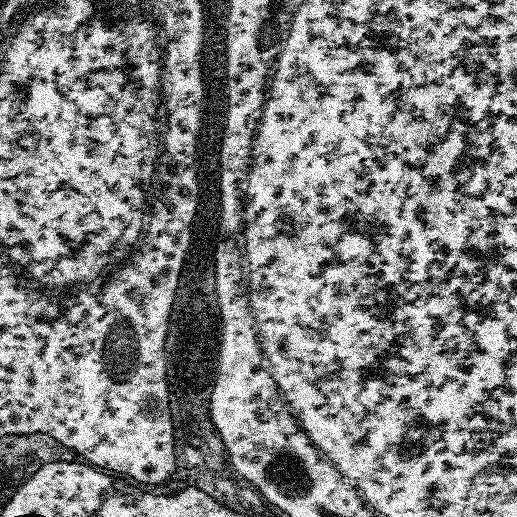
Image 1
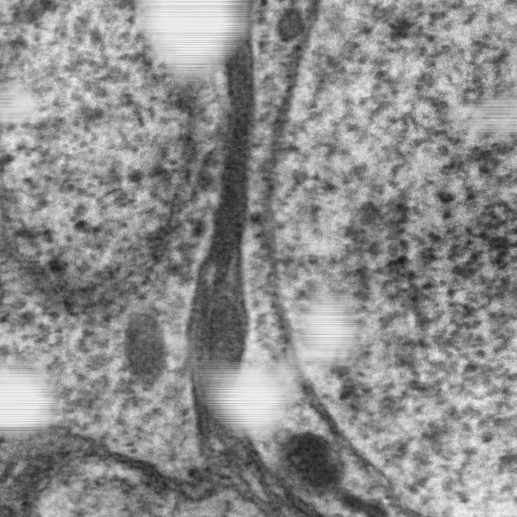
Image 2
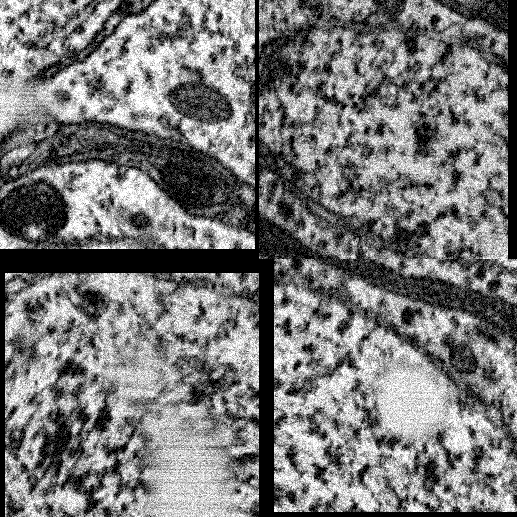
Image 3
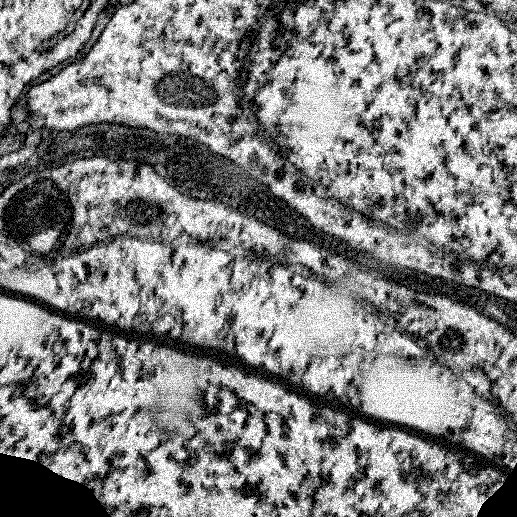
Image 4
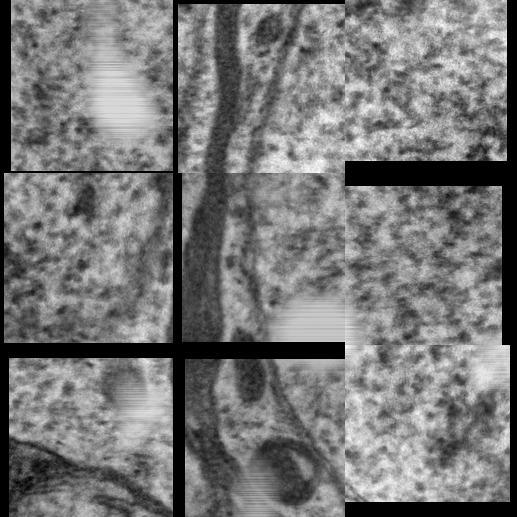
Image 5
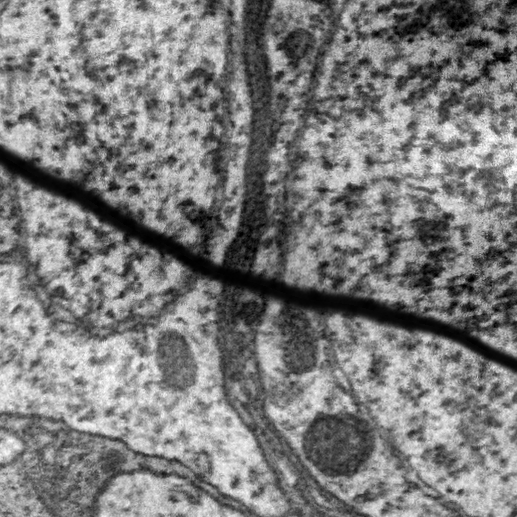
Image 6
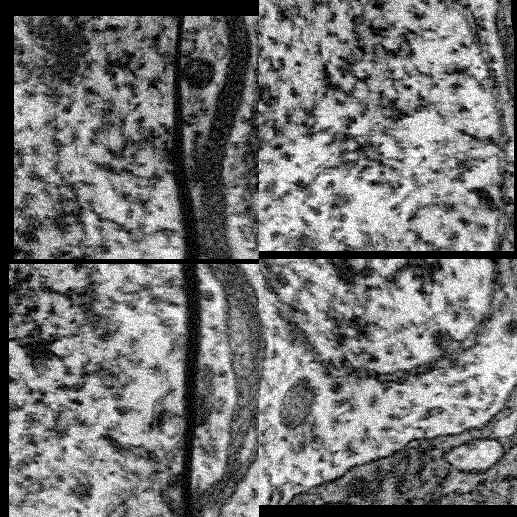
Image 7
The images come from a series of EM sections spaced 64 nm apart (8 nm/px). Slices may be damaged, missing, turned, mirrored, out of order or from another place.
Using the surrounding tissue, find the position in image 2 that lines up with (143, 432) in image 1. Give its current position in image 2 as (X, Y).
(167, 421)

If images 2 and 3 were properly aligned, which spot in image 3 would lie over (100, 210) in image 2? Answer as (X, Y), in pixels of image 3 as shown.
(332, 122)

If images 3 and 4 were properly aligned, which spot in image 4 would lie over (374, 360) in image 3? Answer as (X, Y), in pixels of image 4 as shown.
(359, 342)

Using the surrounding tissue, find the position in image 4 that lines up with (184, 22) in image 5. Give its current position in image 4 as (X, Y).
(483, 260)

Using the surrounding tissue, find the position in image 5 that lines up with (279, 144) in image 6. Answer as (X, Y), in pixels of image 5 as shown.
(245, 131)

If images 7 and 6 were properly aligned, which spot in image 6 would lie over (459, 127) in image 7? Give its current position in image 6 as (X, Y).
(15, 138)

